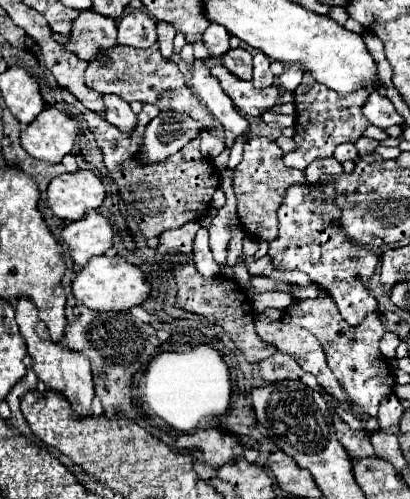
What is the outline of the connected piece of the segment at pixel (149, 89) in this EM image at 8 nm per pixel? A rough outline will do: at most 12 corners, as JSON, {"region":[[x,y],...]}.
{"region":[[157,44],[117,46],[89,62],[85,84],[161,110],[215,118]]}

